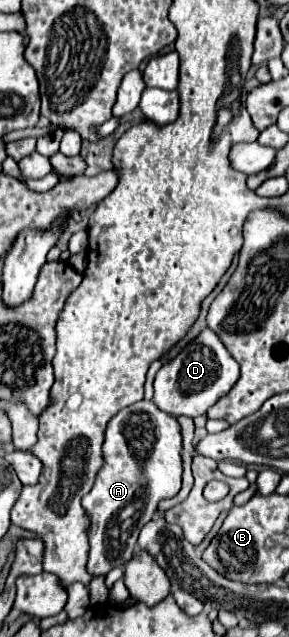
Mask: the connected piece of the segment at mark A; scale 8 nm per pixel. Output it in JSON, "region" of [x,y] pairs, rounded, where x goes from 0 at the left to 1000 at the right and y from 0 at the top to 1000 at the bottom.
{"region":[[[491,626],[491,630],[471,630],[471,633],[415,642],[374,661],[360,683],[367,683],[360,686],[360,733],[346,736],[311,774],[284,780],[284,796],[298,802],[298,812],[311,815],[311,824],[304,824],[311,868],[304,868],[298,893],[318,906],[367,903],[394,890],[436,893],[436,884],[464,874],[484,830],[526,815],[526,808],[540,805],[540,796],[561,783],[602,780],[623,771],[623,755],[630,755],[623,667],[616,667],[609,655],[554,645],[526,630]]]}

